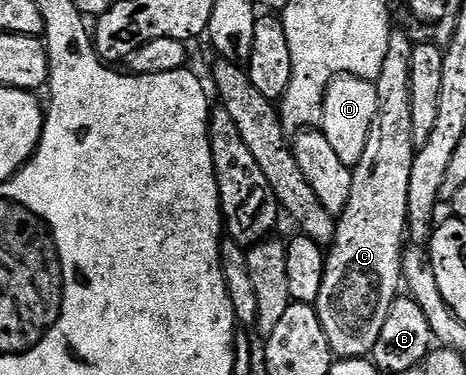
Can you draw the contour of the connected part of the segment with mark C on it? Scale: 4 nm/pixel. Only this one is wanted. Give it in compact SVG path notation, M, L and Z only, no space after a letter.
M392 30L389 37L389 53L385 53L385 65L381 65L379 78L374 80L377 89L377 117L373 117L373 129L369 129L369 142L361 161L353 168L353 189L349 189L349 205L337 216L335 240L326 252L325 277L321 277L321 293L317 293L314 309L321 317L321 329L329 337L332 356L339 359L362 359L370 356L385 317L401 291L403 273L403 235L408 234L409 177L413 177L413 161L417 144L413 137L413 105L411 104L411 62L413 61L413 39L406 30Z

